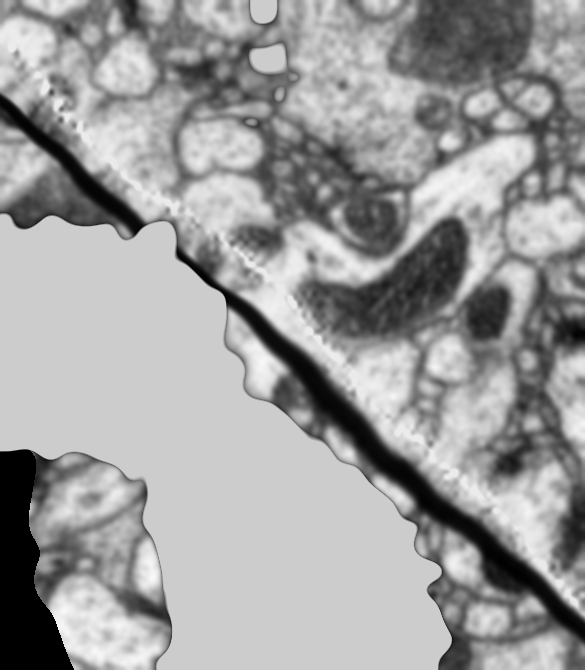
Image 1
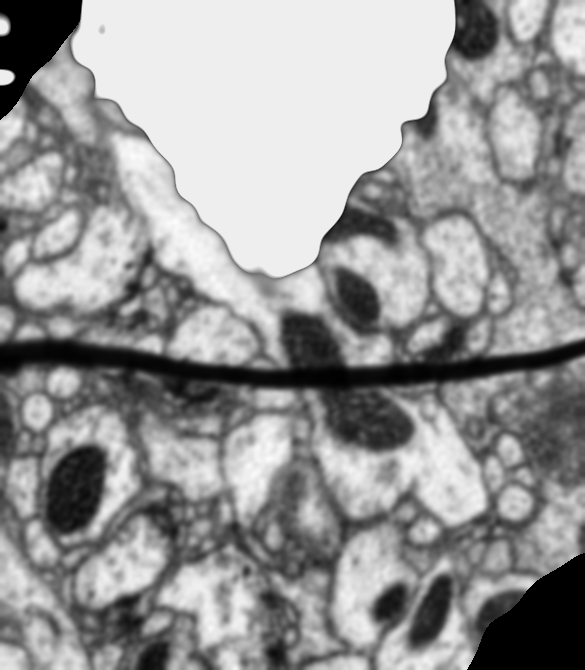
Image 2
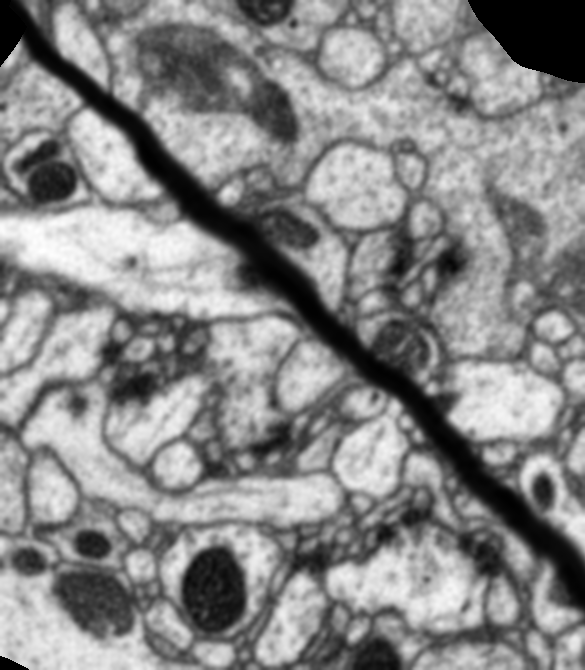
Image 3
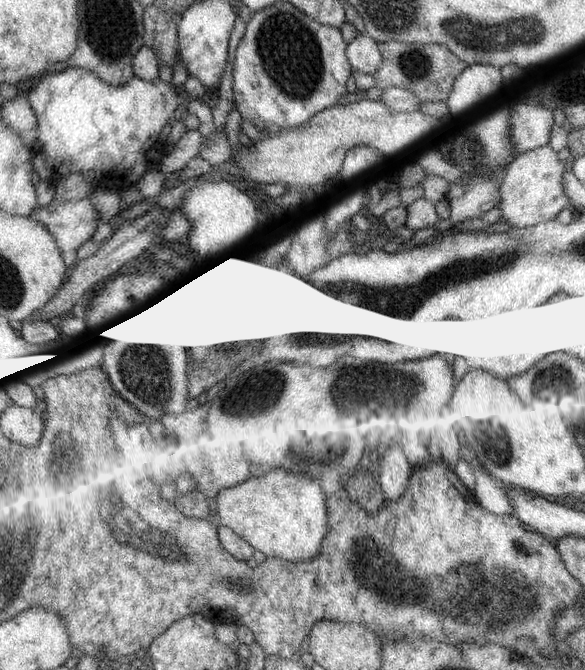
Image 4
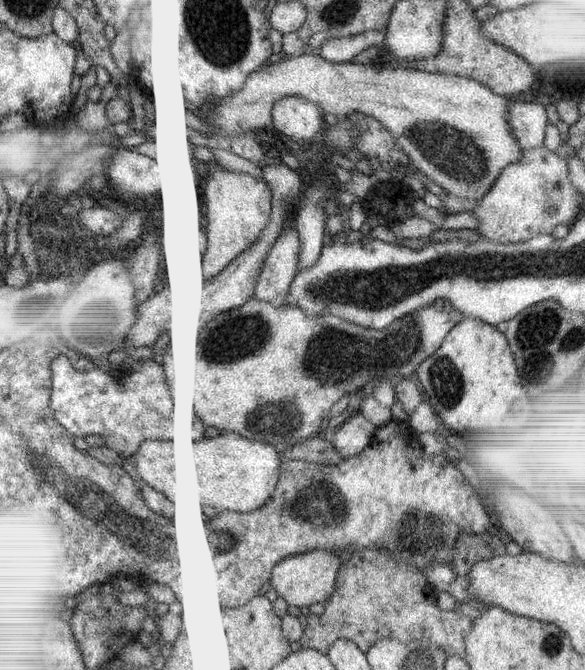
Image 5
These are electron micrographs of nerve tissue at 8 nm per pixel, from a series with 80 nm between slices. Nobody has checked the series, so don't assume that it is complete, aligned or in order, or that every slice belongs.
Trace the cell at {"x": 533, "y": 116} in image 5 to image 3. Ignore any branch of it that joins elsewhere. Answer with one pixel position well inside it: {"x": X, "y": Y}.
{"x": 74, "y": 346}

